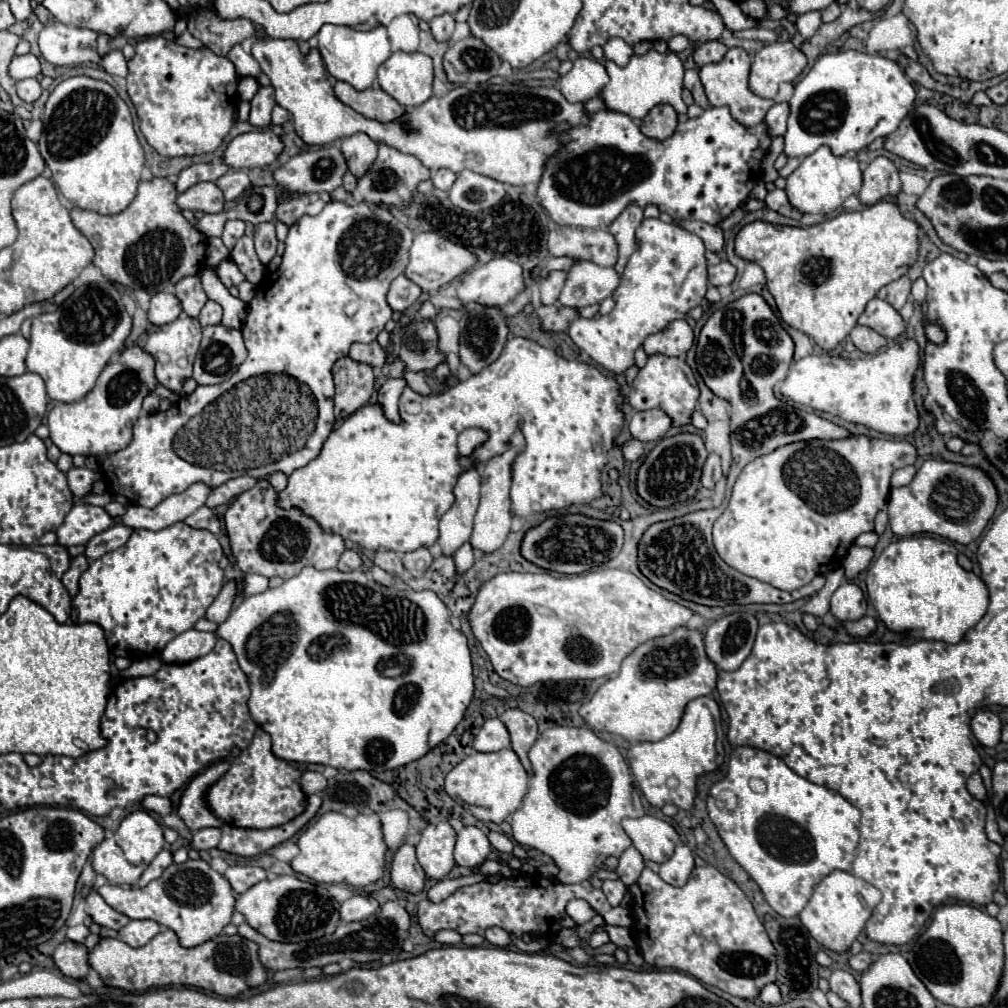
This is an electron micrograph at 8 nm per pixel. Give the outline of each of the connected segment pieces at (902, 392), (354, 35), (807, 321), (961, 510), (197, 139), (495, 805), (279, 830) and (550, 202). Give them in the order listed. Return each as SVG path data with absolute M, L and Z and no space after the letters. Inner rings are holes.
M904 339L896 345L888 347L886 351L860 357L860 359L844 359L844 357L830 357L830 355L808 355L796 361L790 367L790 373L780 389L780 393L796 403L812 407L816 411L826 411L832 415L842 417L844 421L860 423L868 429L880 431L892 437L908 437L918 431L920 415L914 401L914 377L920 367L920 345L916 339Z
M324 25L318 33L318 43L320 43L320 55L326 63L328 73L338 81L350 83L358 91L374 85L378 67L392 53L384 27L378 27L374 31L354 31L344 25Z
M878 201L860 211L846 211L830 221L806 229L772 225L766 221L748 223L736 235L736 253L742 259L754 261L764 269L768 289L776 299L782 319L790 327L810 335L816 345L830 351L848 337L850 329L854 329L856 325L856 319L864 313L868 301L872 301L884 285L906 275L908 269L916 263L920 247L918 231L918 223L904 217L894 201Z
M928 459L918 469L910 485L890 491L888 517L892 531L900 537L934 533L950 541L968 545L982 535L982 531L994 517L996 505L998 489L986 471L962 463Z
M166 37L142 39L136 45L134 59L128 61L126 81L128 95L140 119L140 131L146 137L148 145L152 145L164 157L212 153L236 121L238 75L234 71L234 65L226 57L220 57L210 49L188 49Z
M502 749L496 753L472 753L446 775L444 789L454 801L466 803L476 819L502 823L520 807L528 791L528 773L512 749Z
M318 795L308 797L308 805L304 813L288 821L286 825L272 829L240 829L240 827L222 827L222 841L218 845L220 851L236 853L242 857L254 857L264 853L284 841L288 841L294 833L298 833L318 811L322 799Z
M710 107L700 117L680 123L674 135L666 141L648 139L634 119L610 109L588 113L586 125L570 125L562 121L554 127L554 133L558 135L560 149L544 165L544 175L538 183L538 197L552 221L586 229L610 227L612 221L632 203L642 209L646 205L656 205L674 219L698 219L718 225L750 197L750 191L760 179L764 155L772 143L766 123L744 127L730 115L728 107Z

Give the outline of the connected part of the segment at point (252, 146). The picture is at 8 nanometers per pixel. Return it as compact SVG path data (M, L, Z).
M270 131L242 133L228 143L224 151L224 163L232 169L268 167L276 161L282 149L282 141Z

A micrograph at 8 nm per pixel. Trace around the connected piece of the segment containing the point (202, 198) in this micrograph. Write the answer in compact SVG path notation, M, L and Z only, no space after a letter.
M198 183L178 195L178 207L202 213L220 213L224 211L224 197L216 183Z

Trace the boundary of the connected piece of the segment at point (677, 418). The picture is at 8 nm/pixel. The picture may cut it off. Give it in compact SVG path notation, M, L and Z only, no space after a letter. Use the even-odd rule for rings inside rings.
M654 355L654 357L648 359L646 367L638 371L638 377L632 383L630 405L636 411L662 409L672 419L672 423L676 427L684 427L692 421L692 413L694 413L694 407L698 403L698 397L700 397L698 381L696 381L692 369L688 367L688 363L684 359Z

